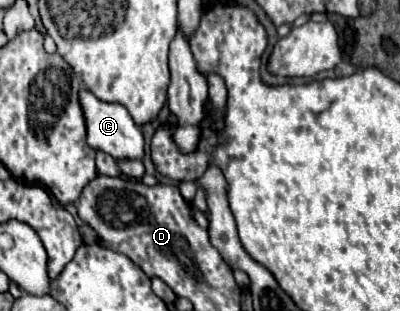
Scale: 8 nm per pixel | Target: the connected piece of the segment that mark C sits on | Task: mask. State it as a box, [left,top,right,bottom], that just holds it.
[80,88,144,160]

